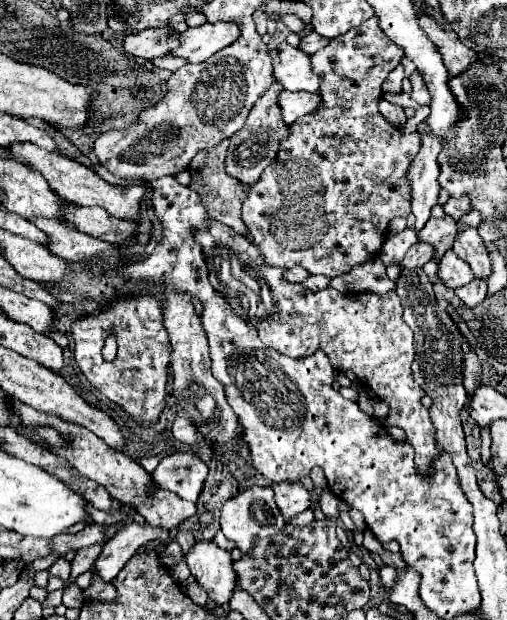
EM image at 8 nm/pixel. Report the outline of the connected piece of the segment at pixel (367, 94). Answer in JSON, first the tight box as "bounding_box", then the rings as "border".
{"bounding_box":[241,17,421,279],"border":[[[371,17],[369,21],[365,21],[361,27],[355,27],[353,31],[331,39],[327,47],[323,47],[321,51],[317,51],[315,55],[311,55],[311,67],[313,71],[317,71],[317,75],[321,75],[321,87],[319,87],[319,97],[321,97],[321,105],[317,107],[317,111],[311,111],[309,115],[297,119],[293,125],[289,125],[289,135],[285,139],[281,139],[281,147],[277,151],[277,159],[273,163],[269,163],[269,167],[263,171],[261,179],[251,187],[251,191],[247,191],[245,199],[243,199],[243,209],[241,209],[241,219],[247,225],[251,237],[253,237],[253,245],[261,251],[263,259],[267,263],[273,263],[277,267],[285,267],[291,269],[295,265],[305,267],[311,275],[325,275],[329,279],[339,277],[343,273],[349,273],[355,265],[363,265],[367,259],[379,255],[383,241],[385,241],[385,233],[389,231],[389,221],[393,217],[407,217],[411,213],[411,203],[409,203],[409,167],[417,155],[417,151],[421,149],[421,135],[417,133],[401,133],[399,127],[391,125],[381,113],[379,113],[379,101],[383,99],[383,81],[385,77],[399,65],[403,57],[401,47],[397,47],[381,29],[377,23],[377,17]]]}

